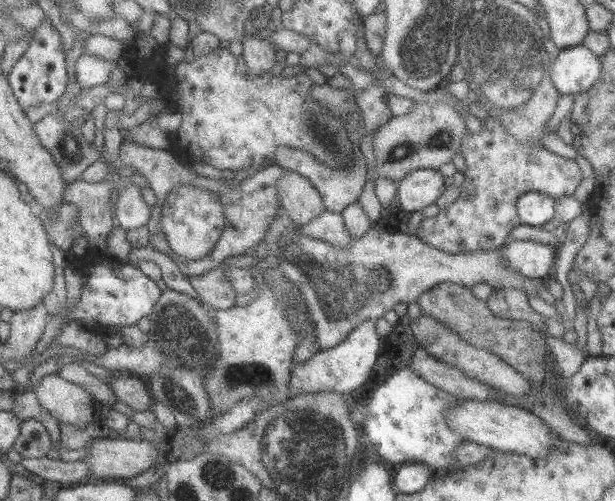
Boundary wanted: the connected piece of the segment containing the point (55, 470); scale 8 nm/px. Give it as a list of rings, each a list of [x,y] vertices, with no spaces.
[[[24,458],[19,463],[30,473],[61,484],[73,485],[80,478],[87,477],[87,466],[81,460],[63,462],[61,459]]]

